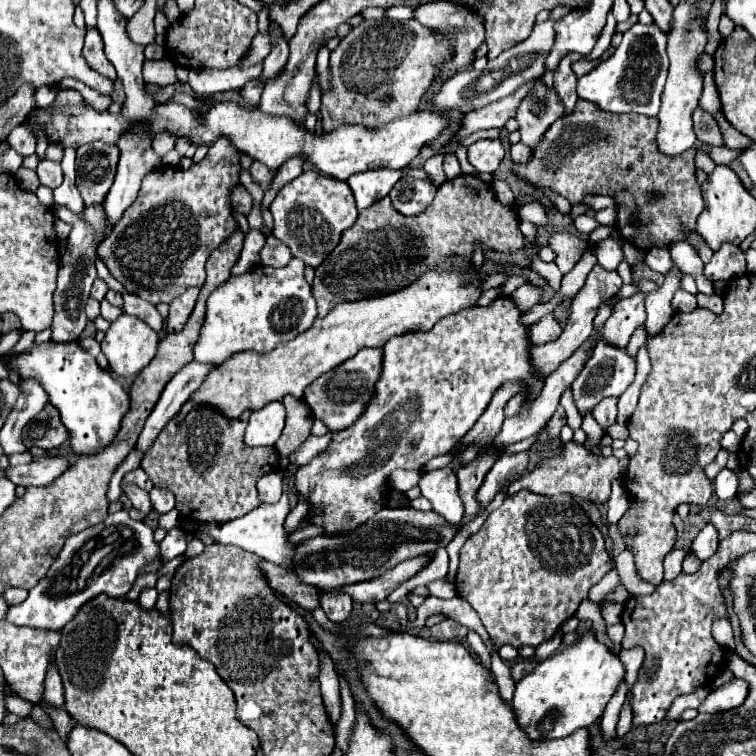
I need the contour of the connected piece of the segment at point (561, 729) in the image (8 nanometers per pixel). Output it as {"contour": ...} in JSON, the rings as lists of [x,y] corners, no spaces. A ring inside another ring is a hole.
{"contour":[[[587,629],[573,645],[541,661],[533,673],[525,675],[517,683],[511,705],[531,739],[559,739],[601,719],[623,679],[625,665],[597,639],[593,629]]]}

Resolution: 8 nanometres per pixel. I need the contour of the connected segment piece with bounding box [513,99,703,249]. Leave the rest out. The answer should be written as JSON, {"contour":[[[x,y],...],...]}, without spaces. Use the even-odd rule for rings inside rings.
{"contour":[[[579,99],[575,111],[557,119],[541,137],[539,145],[533,147],[531,157],[527,163],[513,163],[513,173],[531,183],[539,191],[555,191],[565,197],[571,205],[583,203],[585,195],[599,193],[599,195],[613,195],[617,206],[617,227],[621,235],[635,243],[641,249],[651,249],[655,245],[671,245],[679,239],[685,239],[681,233],[681,225],[695,229],[695,219],[703,211],[701,187],[695,179],[695,149],[689,149],[681,155],[669,157],[663,155],[657,147],[657,119],[645,119],[643,115],[615,115],[603,111],[595,103]],[[649,191],[657,191],[663,195],[663,201],[649,205],[645,199]]]}

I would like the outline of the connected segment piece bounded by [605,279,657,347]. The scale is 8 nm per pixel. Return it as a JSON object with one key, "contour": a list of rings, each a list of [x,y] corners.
{"contour":[[[639,279],[635,287],[637,293],[627,299],[621,299],[615,305],[613,315],[605,321],[605,343],[625,347],[633,331],[645,323],[645,297],[657,291],[657,283],[653,283],[651,279]]]}

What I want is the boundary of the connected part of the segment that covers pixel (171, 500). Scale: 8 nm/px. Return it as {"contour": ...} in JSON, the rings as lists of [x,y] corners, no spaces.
{"contour":[[[154,487],[149,496],[152,509],[159,514],[165,514],[175,508],[175,497],[168,489]]]}

